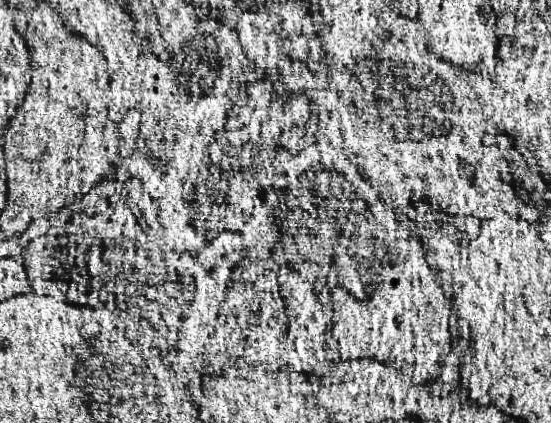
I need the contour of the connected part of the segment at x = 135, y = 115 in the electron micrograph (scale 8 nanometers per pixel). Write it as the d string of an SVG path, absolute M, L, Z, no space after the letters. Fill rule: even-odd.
M127 109L127 113L121 117L121 121L117 123L119 127L119 135L121 135L121 149L119 149L119 157L125 159L131 151L131 145L137 137L137 131L139 131L139 111L137 109Z

